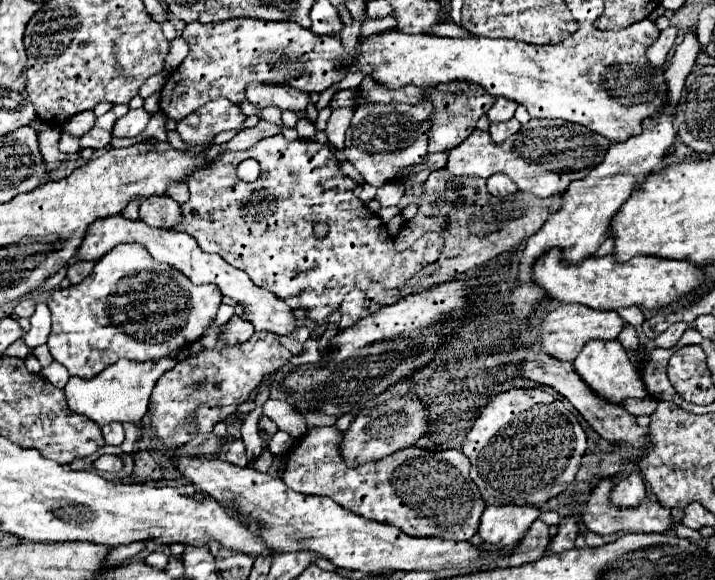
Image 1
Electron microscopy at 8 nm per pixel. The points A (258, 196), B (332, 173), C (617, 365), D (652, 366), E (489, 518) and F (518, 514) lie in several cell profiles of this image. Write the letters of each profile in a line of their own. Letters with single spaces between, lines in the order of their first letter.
A B
C
D
E F

